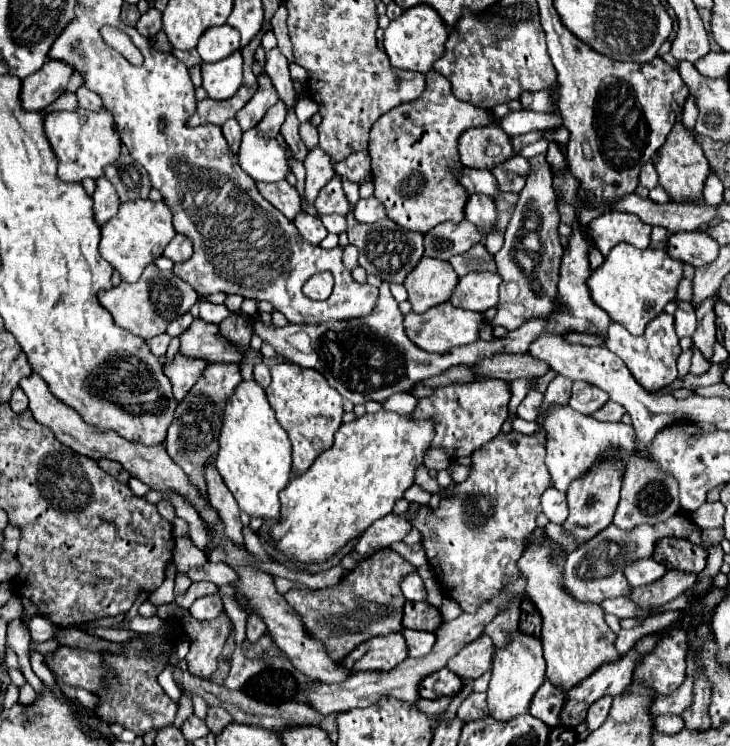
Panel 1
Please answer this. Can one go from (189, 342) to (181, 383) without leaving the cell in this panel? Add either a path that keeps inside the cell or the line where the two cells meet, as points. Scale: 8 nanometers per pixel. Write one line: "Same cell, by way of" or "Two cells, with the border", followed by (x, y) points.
Two cells, with the border (179, 352), (183, 356), (191, 357), (192, 359), (203, 359), (204, 361), (207, 361), (209, 364)

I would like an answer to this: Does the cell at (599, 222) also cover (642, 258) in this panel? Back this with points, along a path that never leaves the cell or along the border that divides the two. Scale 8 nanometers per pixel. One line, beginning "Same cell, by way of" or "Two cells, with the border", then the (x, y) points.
Two cells, with the border (605, 256), (609, 255), (610, 251), (621, 242), (630, 243), (630, 245), (634, 245), (638, 249), (647, 249), (653, 244)

